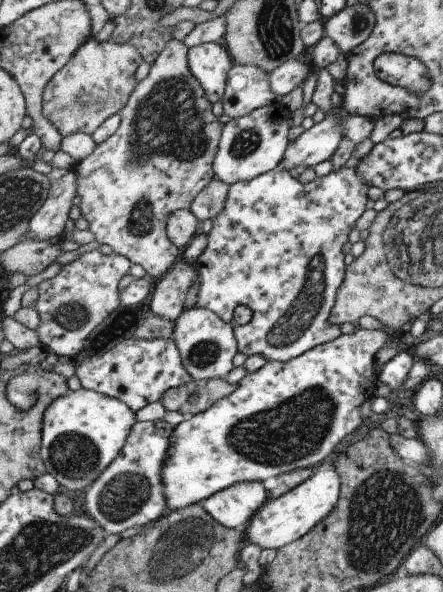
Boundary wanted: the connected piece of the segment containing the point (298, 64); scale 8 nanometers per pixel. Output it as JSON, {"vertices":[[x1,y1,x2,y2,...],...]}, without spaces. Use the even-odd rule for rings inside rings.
{"vertices":[[309,58,290,60,270,72,272,89,283,96,302,86,315,70]]}

